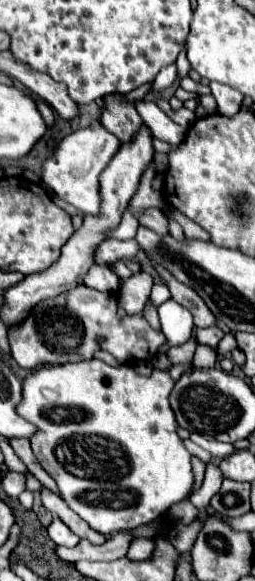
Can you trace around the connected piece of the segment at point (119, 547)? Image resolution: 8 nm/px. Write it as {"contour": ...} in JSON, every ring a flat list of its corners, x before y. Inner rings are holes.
{"contour":[[121,531,117,535,113,535,111,539,107,539,103,545,93,545,89,543,87,539,81,539,79,545,75,547,55,547,55,553,59,559,67,561,67,563,75,563,75,561,81,561,81,559,87,559,87,561,115,561,115,559,121,559,131,541,135,537,127,531]]}

